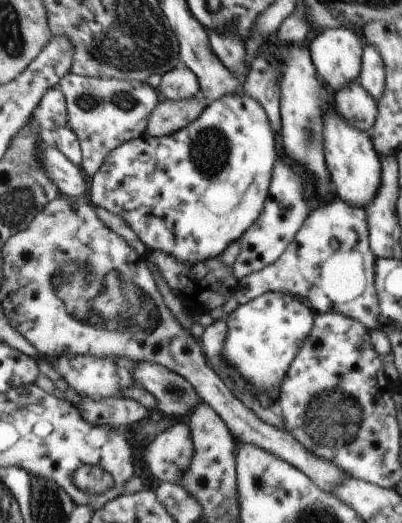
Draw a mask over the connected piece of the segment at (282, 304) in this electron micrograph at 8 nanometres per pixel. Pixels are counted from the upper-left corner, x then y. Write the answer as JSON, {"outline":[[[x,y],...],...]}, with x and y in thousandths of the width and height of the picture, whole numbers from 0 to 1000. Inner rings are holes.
{"outline":[[[657,560],[595,583],[562,604],[567,641],[552,663],[552,686],[572,704],[592,709],[632,751],[667,751],[667,759],[687,771],[701,728],[761,644],[771,641],[781,608],[781,595],[749,570],[711,560]]]}

